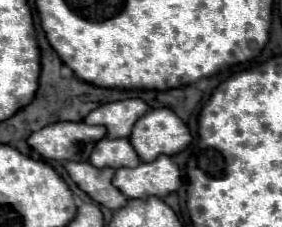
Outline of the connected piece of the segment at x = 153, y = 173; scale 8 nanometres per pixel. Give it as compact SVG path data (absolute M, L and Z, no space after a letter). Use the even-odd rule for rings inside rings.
M156 157L156 161L150 163L140 163L134 169L116 169L114 173L114 187L120 189L120 193L124 193L128 199L136 199L136 197L166 197L168 193L174 193L180 187L180 171L176 167L176 163L172 163L170 157Z

